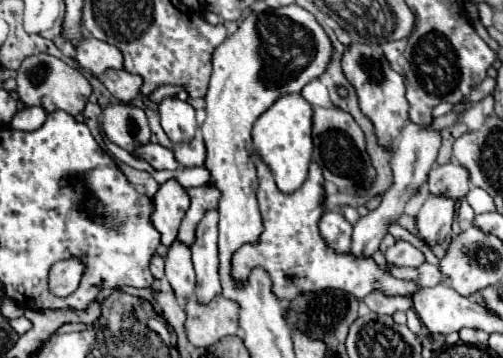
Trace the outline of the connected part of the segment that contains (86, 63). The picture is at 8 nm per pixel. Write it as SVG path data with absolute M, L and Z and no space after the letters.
M85 37L75 47L75 61L79 67L89 69L93 75L101 75L105 69L123 69L123 55L115 45Z

